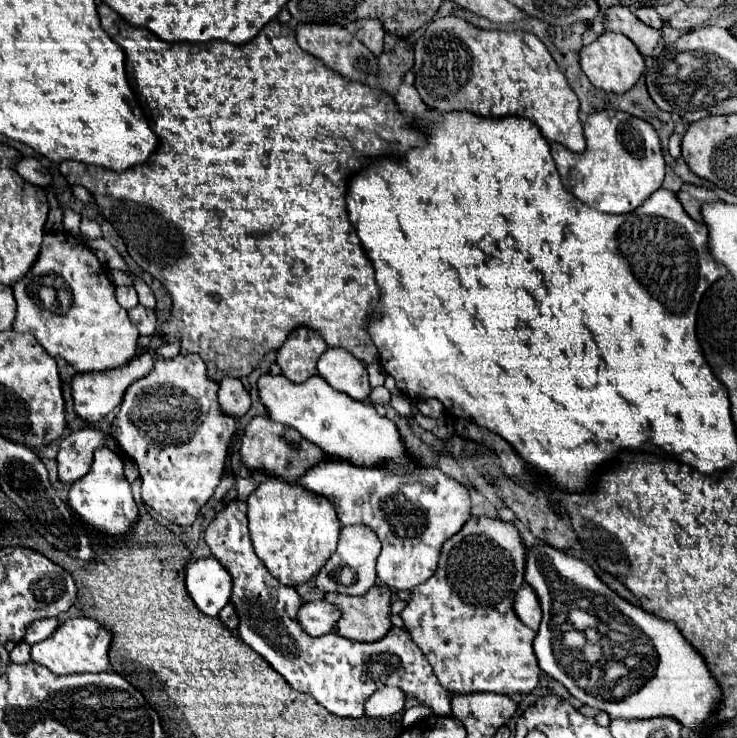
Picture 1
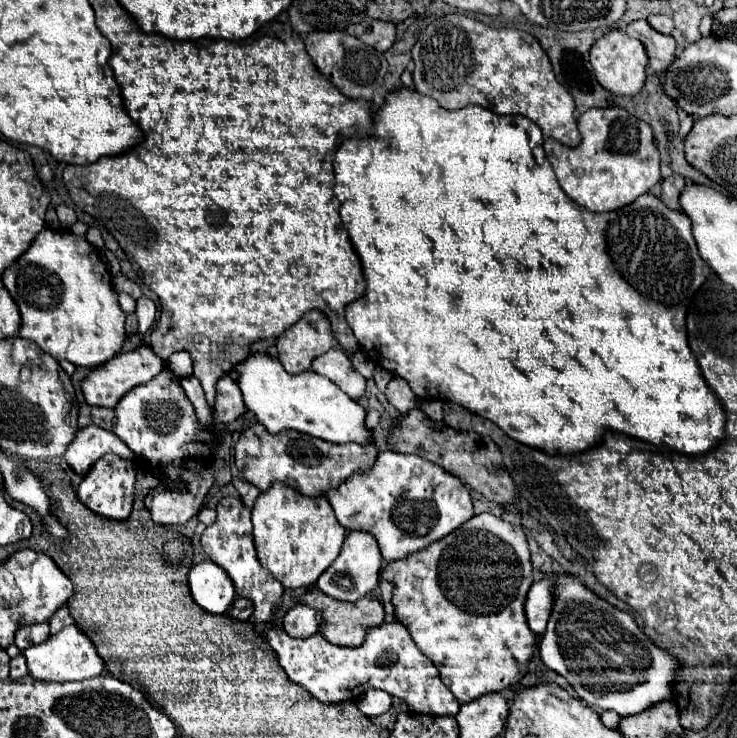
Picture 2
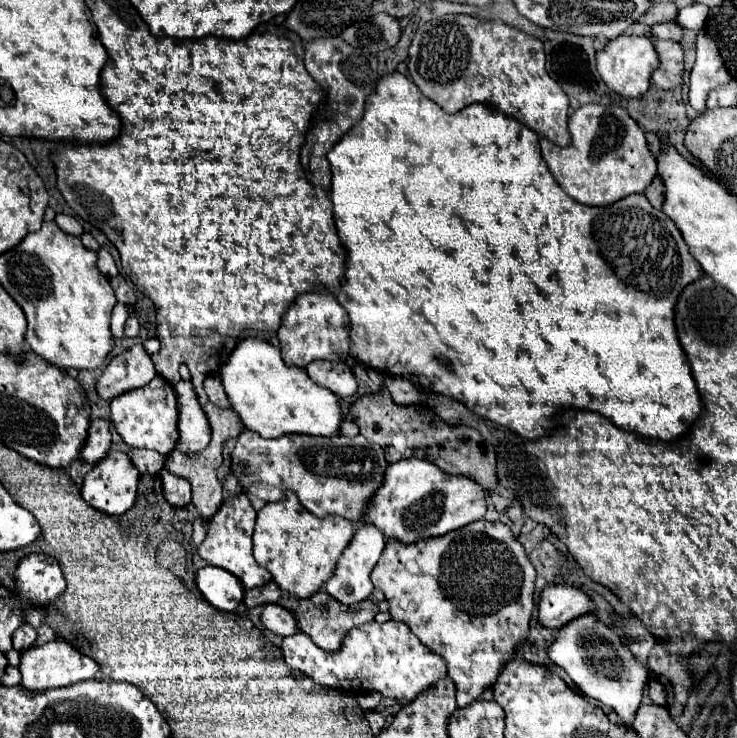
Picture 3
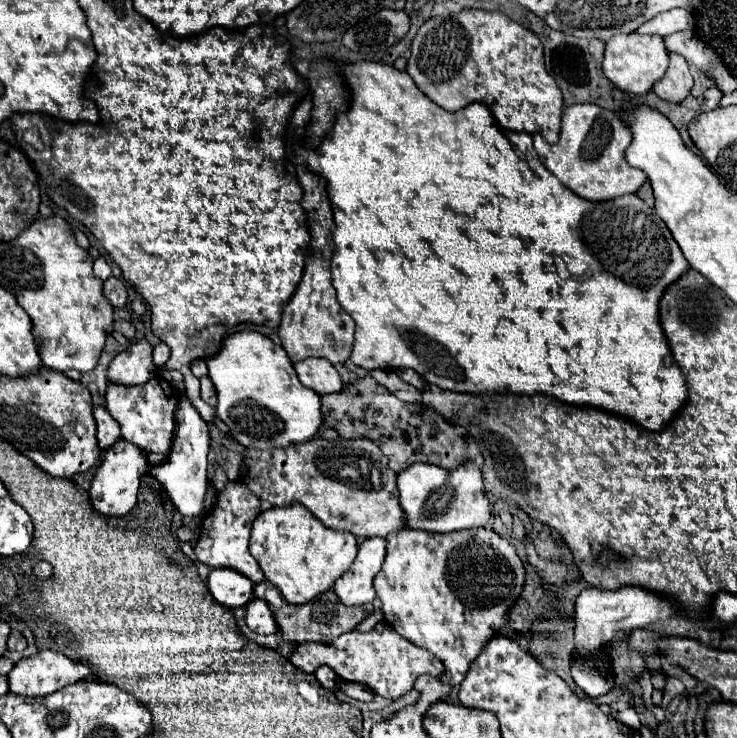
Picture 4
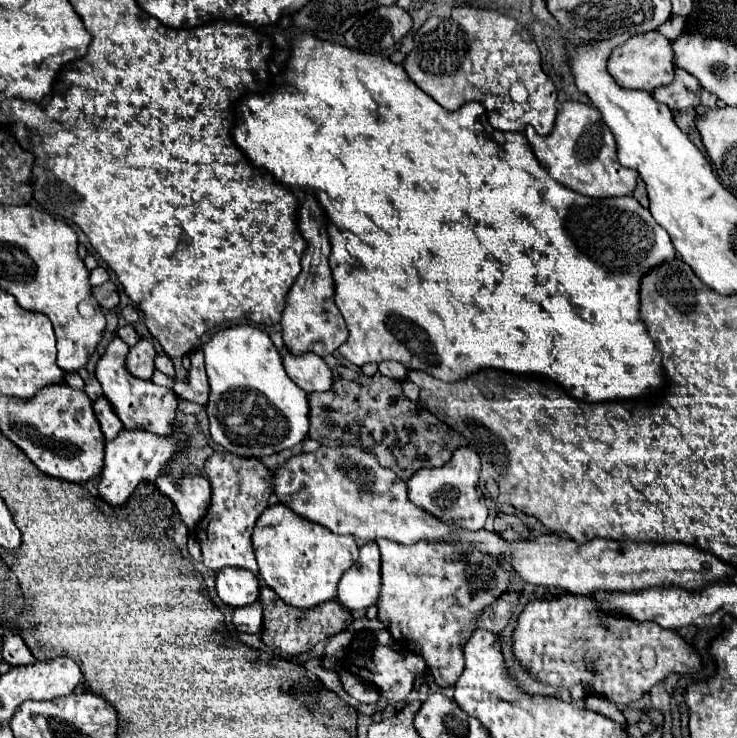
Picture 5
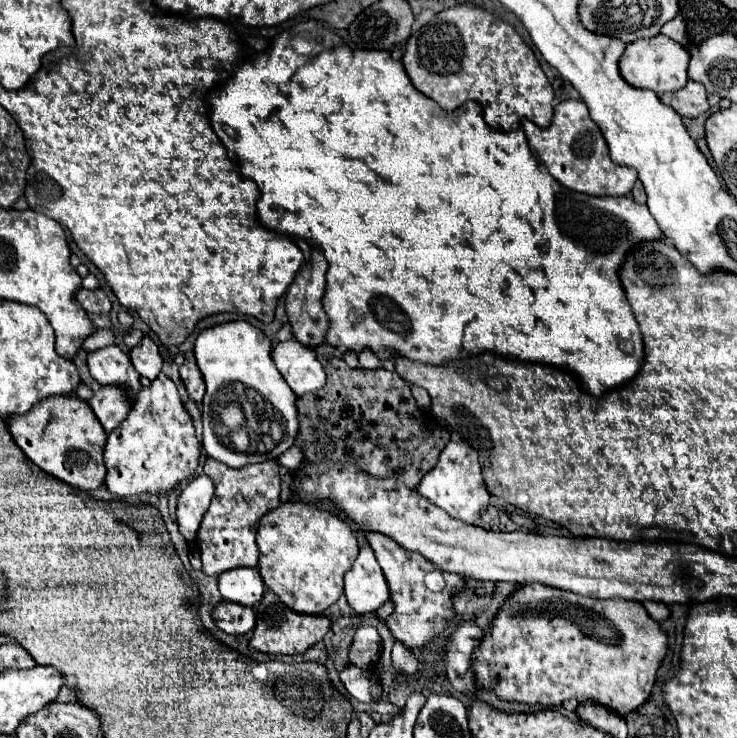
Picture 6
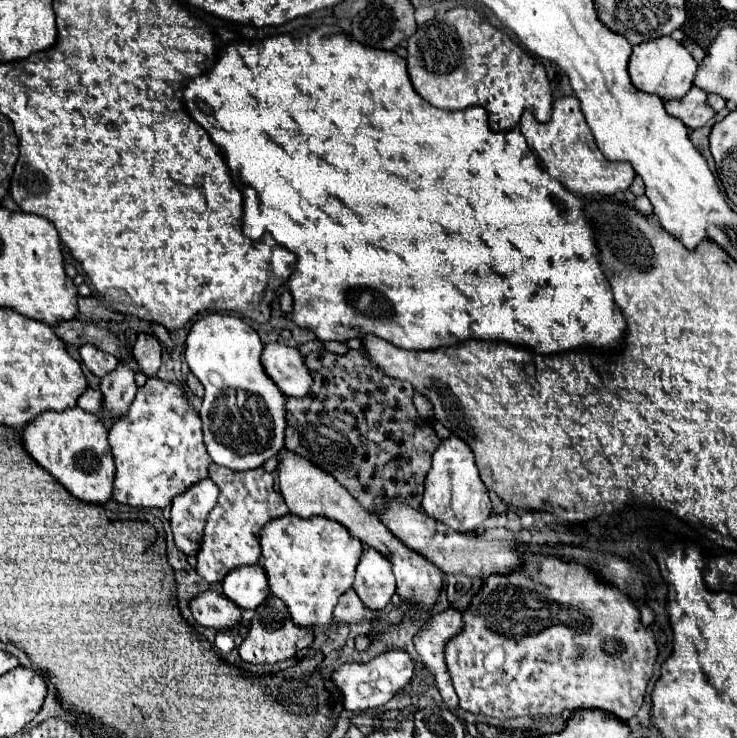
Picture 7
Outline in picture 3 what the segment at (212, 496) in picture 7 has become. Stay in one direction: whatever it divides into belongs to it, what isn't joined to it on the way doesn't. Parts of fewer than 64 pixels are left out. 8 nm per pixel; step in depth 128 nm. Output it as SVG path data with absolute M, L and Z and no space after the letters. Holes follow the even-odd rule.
M180 380L174 386L174 390L178 396L178 410L180 410L178 416L180 440L176 444L176 450L184 454L202 452L210 444L210 424L206 420L206 414L202 412L202 406L198 404L190 382ZM162 468L158 474L162 478L164 498L172 506L186 506L186 504L190 504L190 500L192 500L192 484L188 480L184 480L182 476L172 474L168 468Z

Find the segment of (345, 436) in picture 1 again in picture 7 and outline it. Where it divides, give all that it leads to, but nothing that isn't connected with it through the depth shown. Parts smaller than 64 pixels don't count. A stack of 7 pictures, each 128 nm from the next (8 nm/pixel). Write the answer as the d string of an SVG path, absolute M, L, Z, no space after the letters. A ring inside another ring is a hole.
M208 314L192 324L186 338L184 358L206 388L200 408L206 450L216 464L232 470L258 468L284 448L284 394L264 374L260 352L258 334L236 316ZM240 390L242 404L238 404Z

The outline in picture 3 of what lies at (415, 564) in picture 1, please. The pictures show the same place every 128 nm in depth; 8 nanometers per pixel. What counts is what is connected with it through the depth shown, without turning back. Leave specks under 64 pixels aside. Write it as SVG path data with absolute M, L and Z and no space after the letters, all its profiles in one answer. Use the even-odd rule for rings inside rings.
M418 458L398 460L396 464L388 466L382 488L376 492L366 512L366 520L378 526L386 538L396 538L404 544L422 538L444 536L470 522L482 520L484 516L486 516L484 488L480 488L468 476L450 476L440 468L436 468L436 464Z

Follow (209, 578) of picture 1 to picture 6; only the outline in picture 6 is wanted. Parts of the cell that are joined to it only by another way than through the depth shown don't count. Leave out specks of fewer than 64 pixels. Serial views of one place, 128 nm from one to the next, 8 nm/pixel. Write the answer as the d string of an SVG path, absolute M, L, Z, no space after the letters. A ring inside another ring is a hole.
M234 568L222 572L220 580L220 594L228 602L236 602L242 606L254 606L264 596L264 580L258 568Z

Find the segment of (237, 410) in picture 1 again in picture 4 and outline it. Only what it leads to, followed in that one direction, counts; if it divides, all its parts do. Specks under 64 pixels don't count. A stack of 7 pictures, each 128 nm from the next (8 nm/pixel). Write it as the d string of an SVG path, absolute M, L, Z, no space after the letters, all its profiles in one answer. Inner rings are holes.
M202 376L202 378L200 378L200 384L202 384L202 388L200 388L202 400L204 400L206 404L214 406L214 404L216 404L216 390L214 390L214 384L212 384L212 380L210 380L208 376Z

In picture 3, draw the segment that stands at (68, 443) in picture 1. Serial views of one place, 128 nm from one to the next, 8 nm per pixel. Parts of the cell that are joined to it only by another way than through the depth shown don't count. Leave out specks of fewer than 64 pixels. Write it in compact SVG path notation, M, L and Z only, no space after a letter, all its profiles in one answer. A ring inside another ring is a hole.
M96 418L90 422L90 430L88 430L88 442L84 446L84 450L80 452L80 460L86 462L98 462L102 460L112 444L112 434L110 434L110 422ZM134 449L128 453L140 474L158 474L162 469L166 457L154 450Z

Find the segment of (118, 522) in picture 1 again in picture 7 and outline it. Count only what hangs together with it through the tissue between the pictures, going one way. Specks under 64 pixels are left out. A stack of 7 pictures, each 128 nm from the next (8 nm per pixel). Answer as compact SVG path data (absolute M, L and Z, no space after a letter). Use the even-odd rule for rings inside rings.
M148 378L144 386L138 388L132 408L124 420L116 420L110 428L110 446L116 462L116 478L114 478L114 500L128 506L144 506L144 508L166 508L178 494L186 492L200 480L208 478L208 468L212 458L208 456L202 442L202 420L198 412L188 404L182 388L172 382L164 382L160 378Z

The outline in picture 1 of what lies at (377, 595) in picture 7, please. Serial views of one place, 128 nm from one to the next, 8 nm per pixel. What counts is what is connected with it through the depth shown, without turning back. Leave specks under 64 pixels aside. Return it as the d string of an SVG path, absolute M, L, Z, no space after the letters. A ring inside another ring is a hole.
M346 526L346 528L342 528L340 540L338 540L338 550L332 554L332 558L326 562L326 566L316 576L316 586L322 592L362 596L376 582L376 558L378 558L378 554L380 554L380 540L368 526ZM344 566L350 568L354 580L336 580L336 572L340 572L340 568L344 568Z

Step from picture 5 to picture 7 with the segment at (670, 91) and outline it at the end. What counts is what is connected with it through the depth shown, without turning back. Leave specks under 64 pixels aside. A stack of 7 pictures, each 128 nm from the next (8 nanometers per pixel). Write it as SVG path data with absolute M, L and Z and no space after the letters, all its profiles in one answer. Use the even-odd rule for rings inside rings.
M692 86L684 98L668 100L666 112L674 118L680 118L684 122L684 126L690 130L702 128L708 120L712 120L716 116L716 112L706 102L706 92L702 92L696 86Z

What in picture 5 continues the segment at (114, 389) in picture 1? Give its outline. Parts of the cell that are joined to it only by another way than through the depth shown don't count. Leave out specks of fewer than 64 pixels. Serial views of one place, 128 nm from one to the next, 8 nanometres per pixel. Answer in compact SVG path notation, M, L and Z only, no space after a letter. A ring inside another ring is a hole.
M140 340L136 346L130 348L126 356L126 368L142 380L150 380L154 372L154 358L156 358L156 348L150 340Z

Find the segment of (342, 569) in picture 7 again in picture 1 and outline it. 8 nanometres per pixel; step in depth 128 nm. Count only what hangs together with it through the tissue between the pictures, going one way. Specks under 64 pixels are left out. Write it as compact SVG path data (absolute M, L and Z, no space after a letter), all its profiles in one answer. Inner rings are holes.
M264 480L248 496L248 520L256 556L264 562L268 572L286 586L312 580L336 552L342 530L328 498L282 480Z

